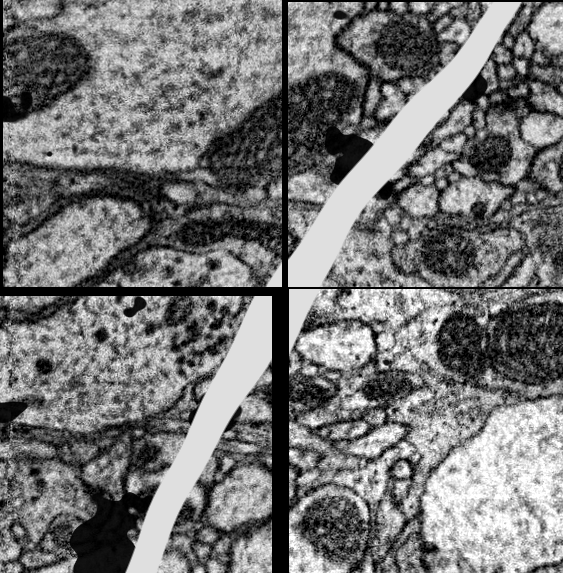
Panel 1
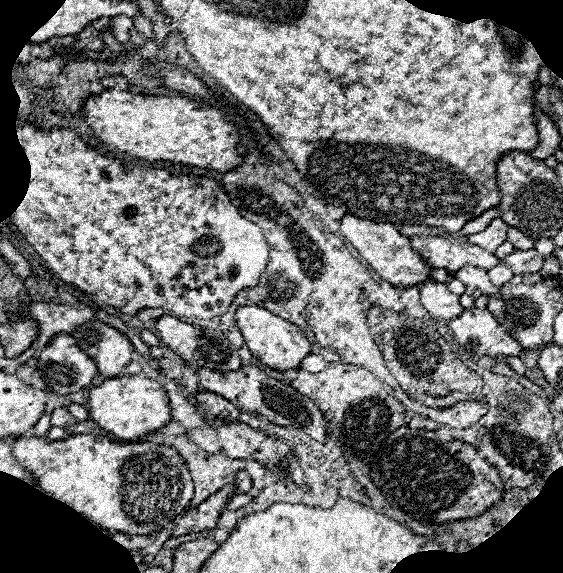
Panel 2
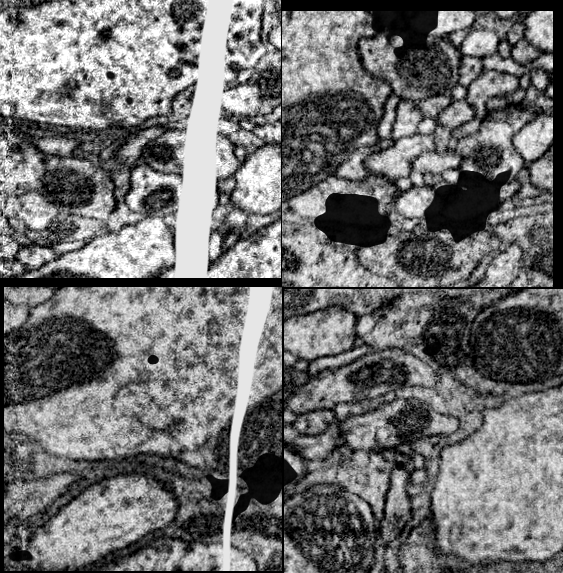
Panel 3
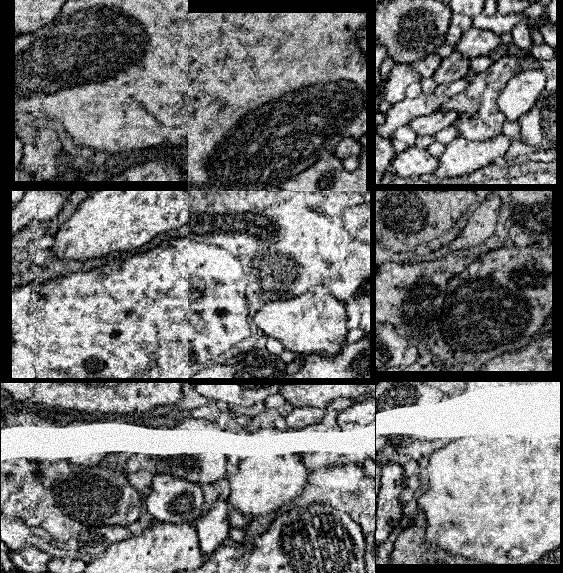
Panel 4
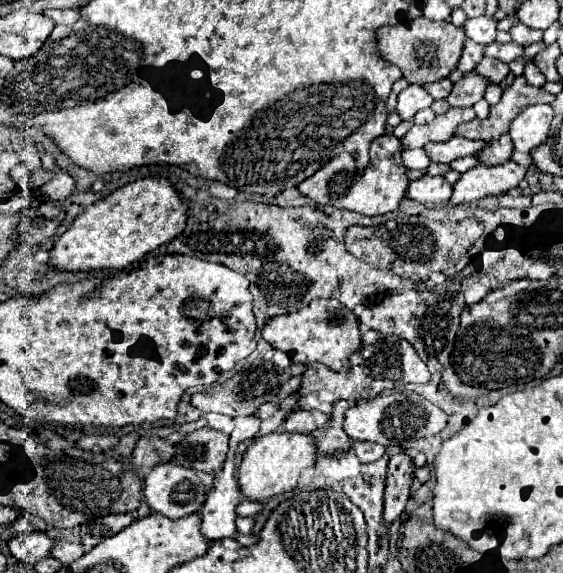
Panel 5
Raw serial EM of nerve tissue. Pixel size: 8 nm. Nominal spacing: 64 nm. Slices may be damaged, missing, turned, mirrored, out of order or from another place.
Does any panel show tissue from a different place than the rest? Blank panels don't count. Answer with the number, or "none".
none

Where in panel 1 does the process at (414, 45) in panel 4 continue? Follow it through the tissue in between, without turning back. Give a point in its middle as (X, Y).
(392, 46)

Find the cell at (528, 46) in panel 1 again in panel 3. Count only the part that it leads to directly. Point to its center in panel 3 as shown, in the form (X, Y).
(523, 53)

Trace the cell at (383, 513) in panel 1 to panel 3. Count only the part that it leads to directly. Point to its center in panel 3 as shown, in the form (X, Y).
(397, 509)

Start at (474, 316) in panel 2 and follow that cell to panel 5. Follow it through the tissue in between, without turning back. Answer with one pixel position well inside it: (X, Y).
(481, 181)

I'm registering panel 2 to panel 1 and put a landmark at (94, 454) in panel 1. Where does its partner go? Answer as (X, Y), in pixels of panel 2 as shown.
(46, 296)

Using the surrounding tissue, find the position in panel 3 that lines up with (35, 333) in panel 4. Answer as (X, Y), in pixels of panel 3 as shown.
(12, 56)

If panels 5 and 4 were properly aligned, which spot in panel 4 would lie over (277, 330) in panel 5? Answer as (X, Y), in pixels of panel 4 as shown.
(270, 317)

